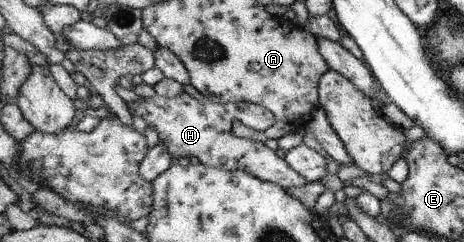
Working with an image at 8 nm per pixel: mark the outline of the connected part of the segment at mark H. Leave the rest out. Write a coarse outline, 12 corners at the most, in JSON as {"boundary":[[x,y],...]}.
{"boundary":[[183,92],[127,103],[168,153],[259,180],[308,181],[269,150],[231,134],[235,103]]}

